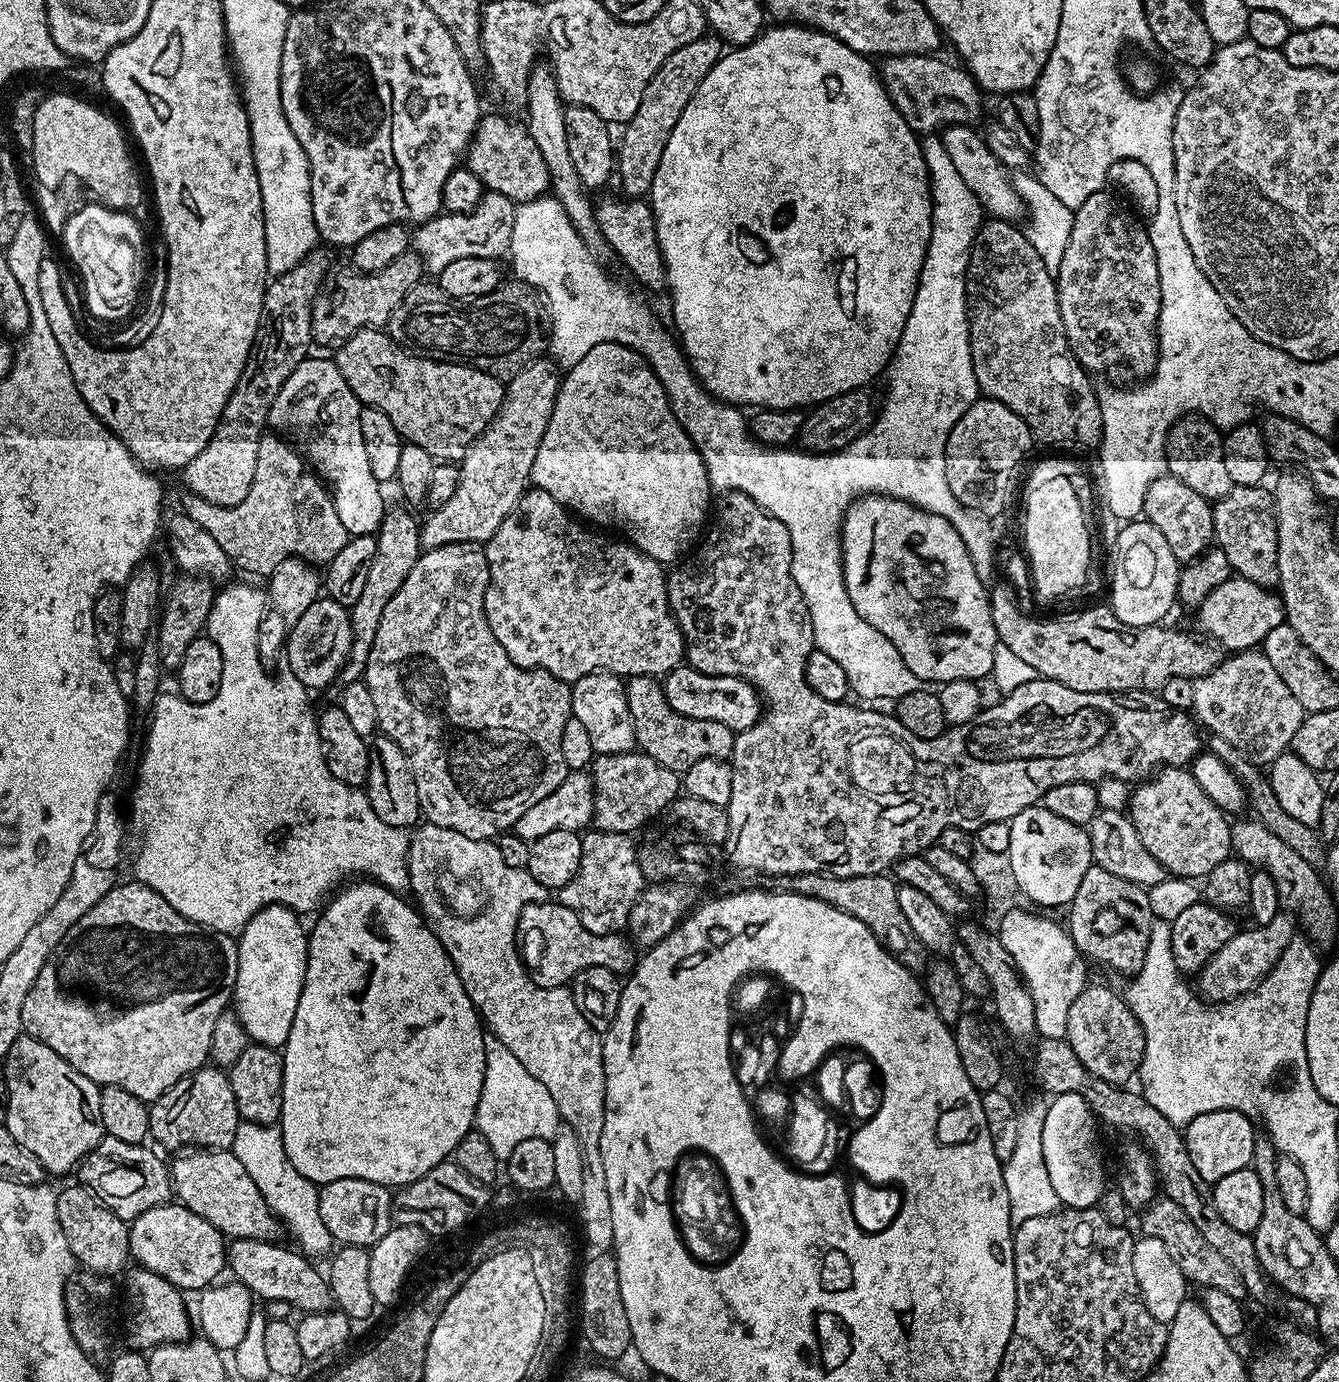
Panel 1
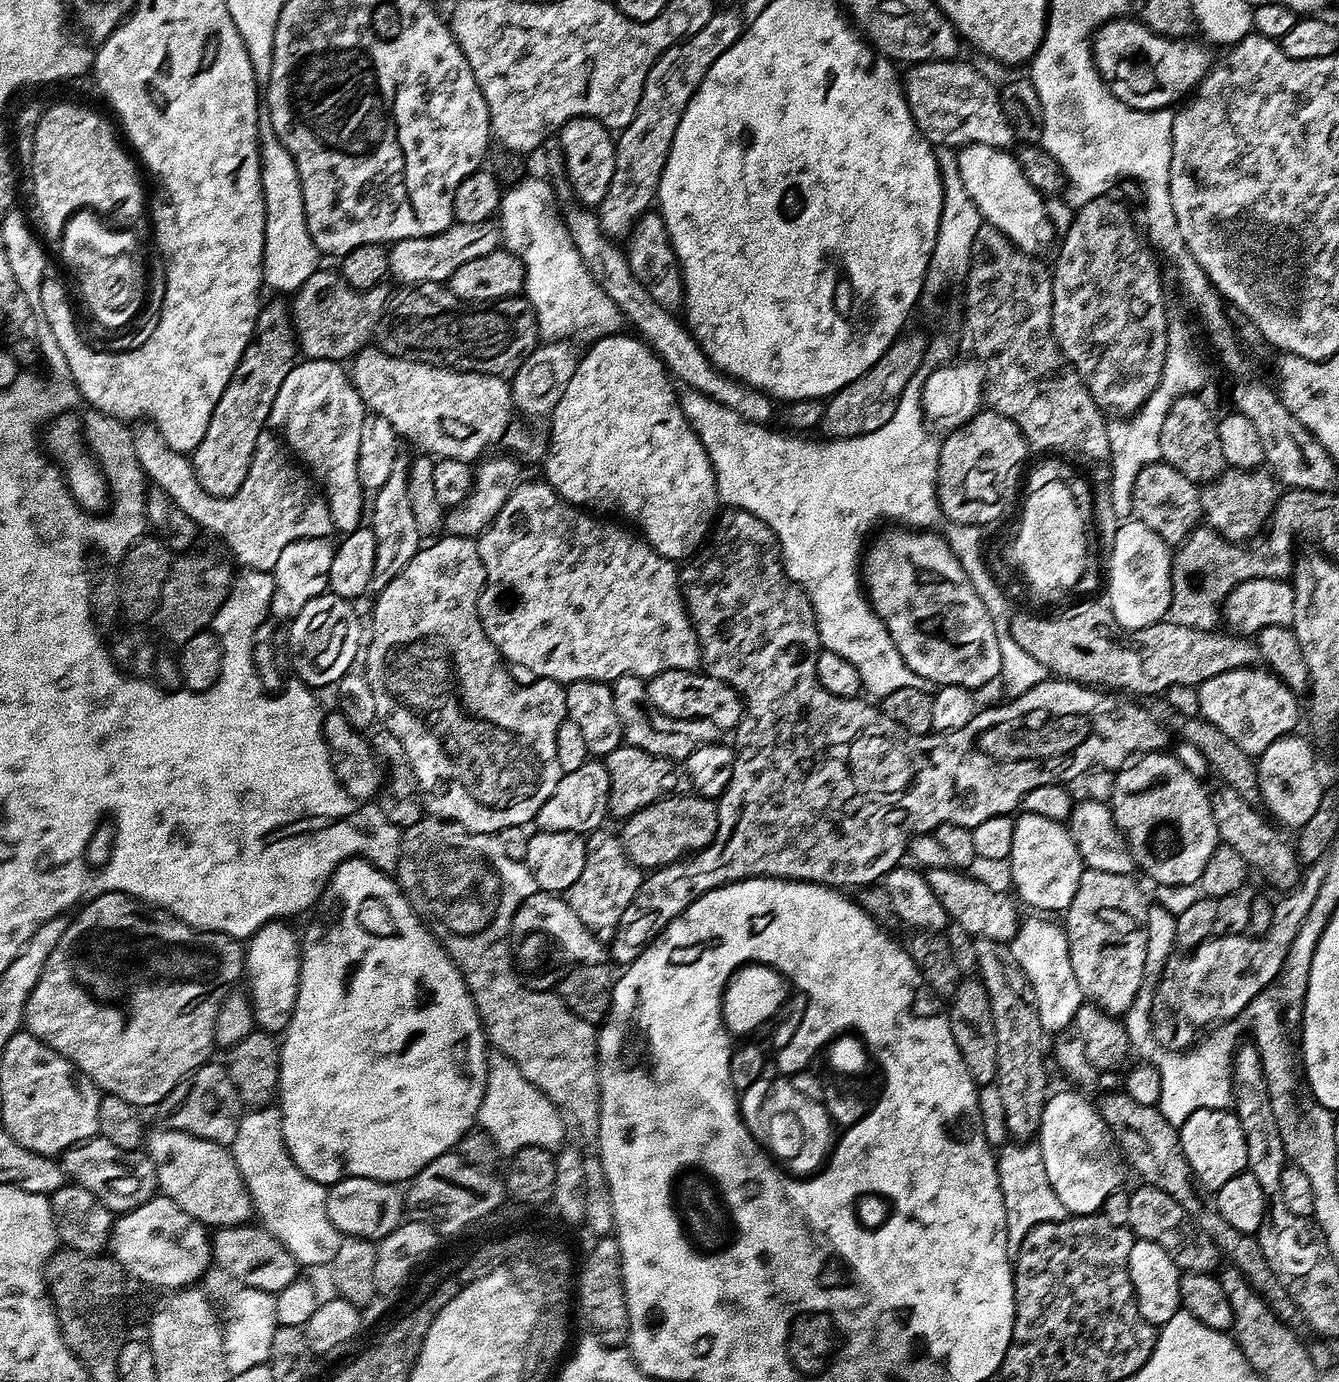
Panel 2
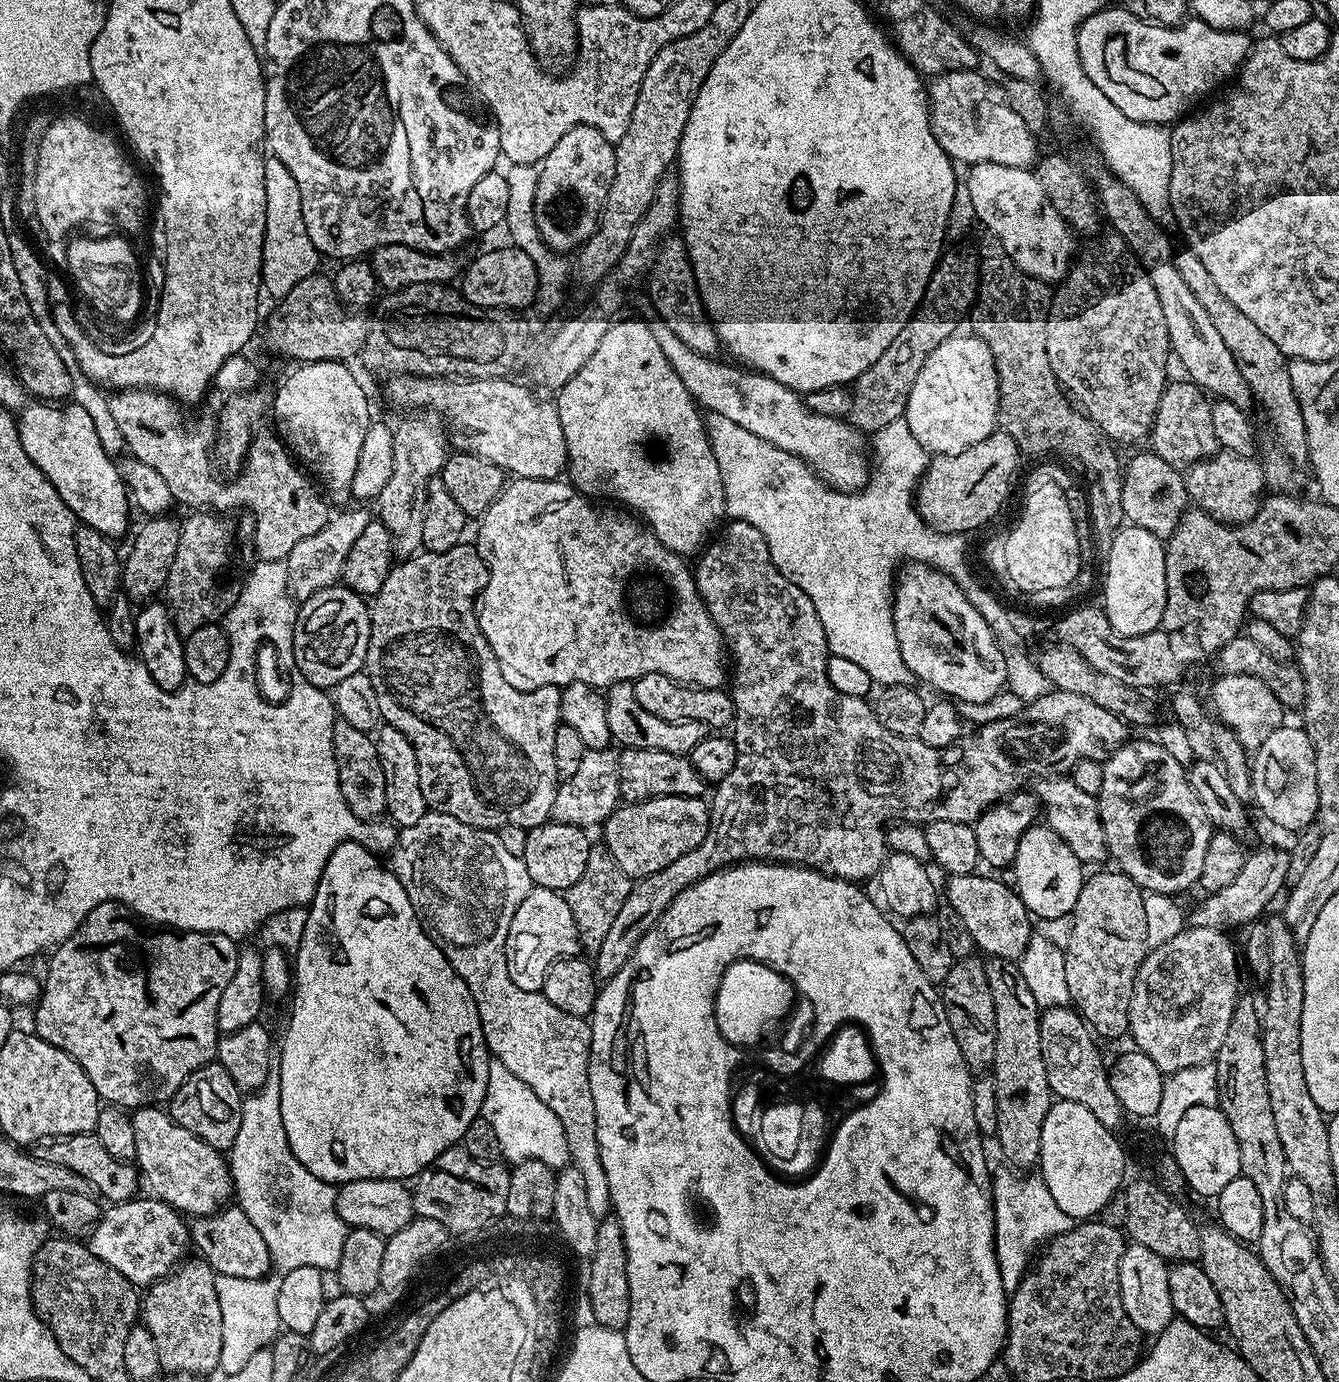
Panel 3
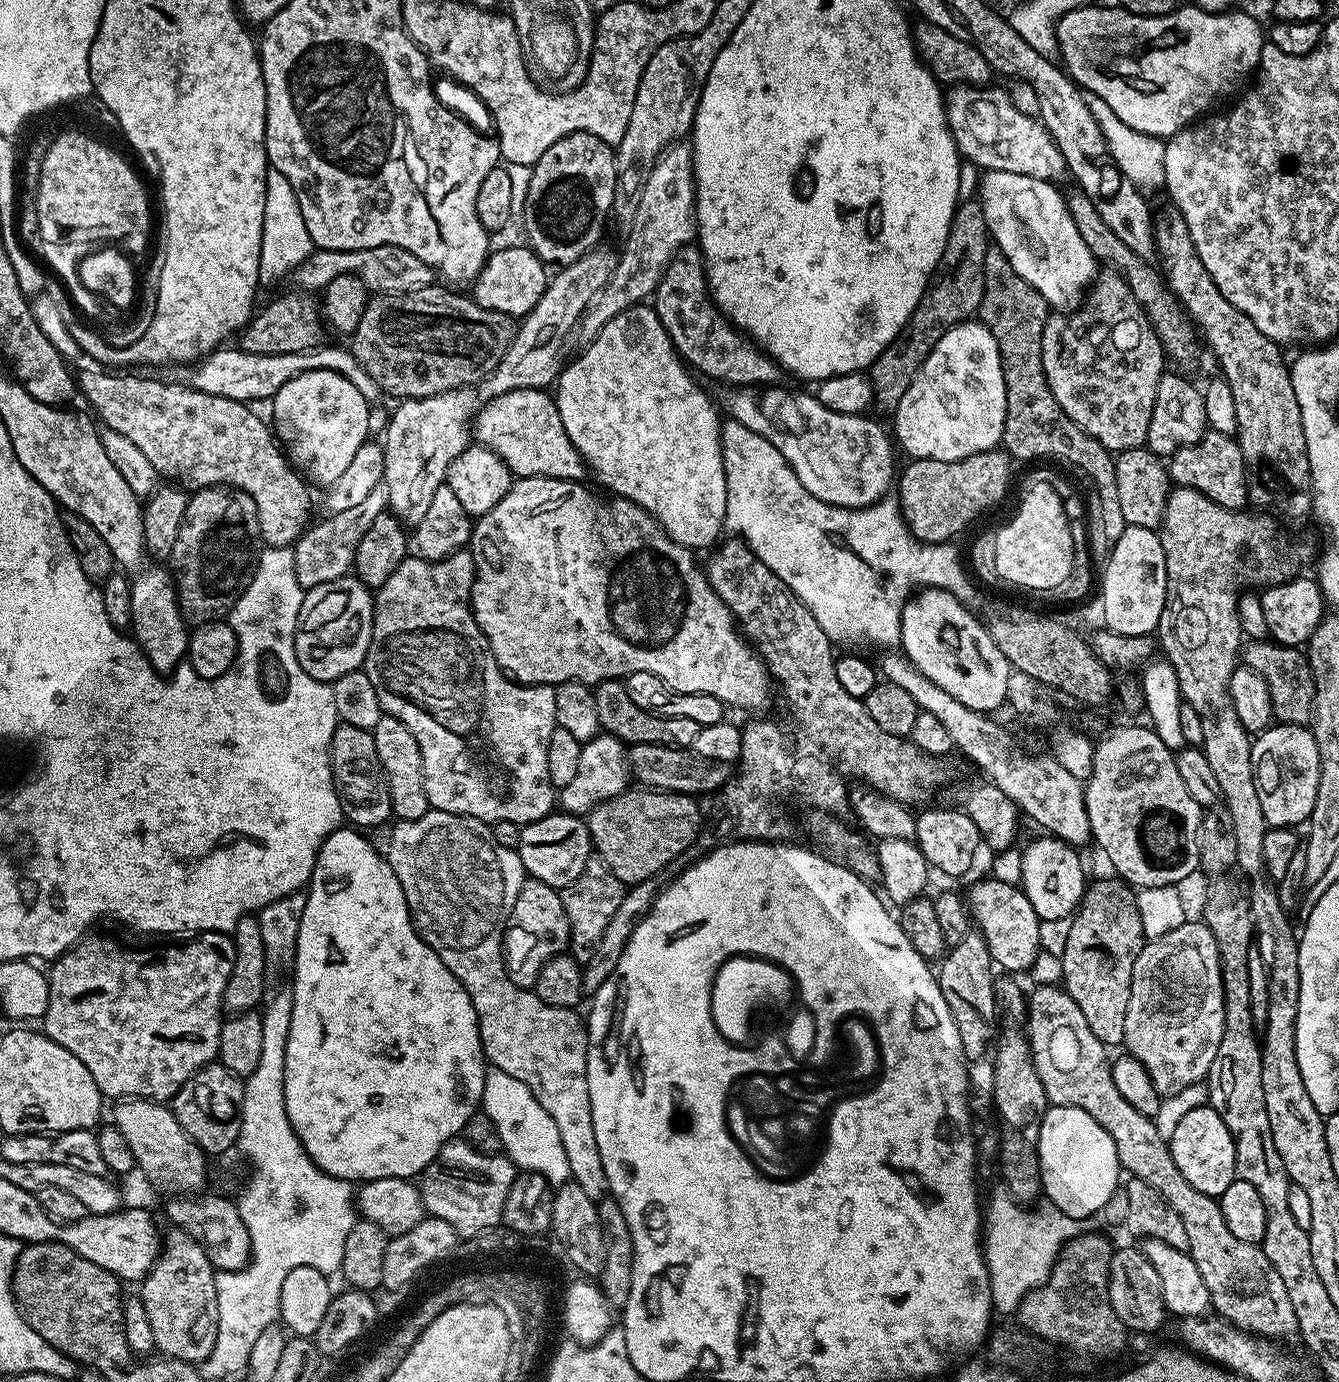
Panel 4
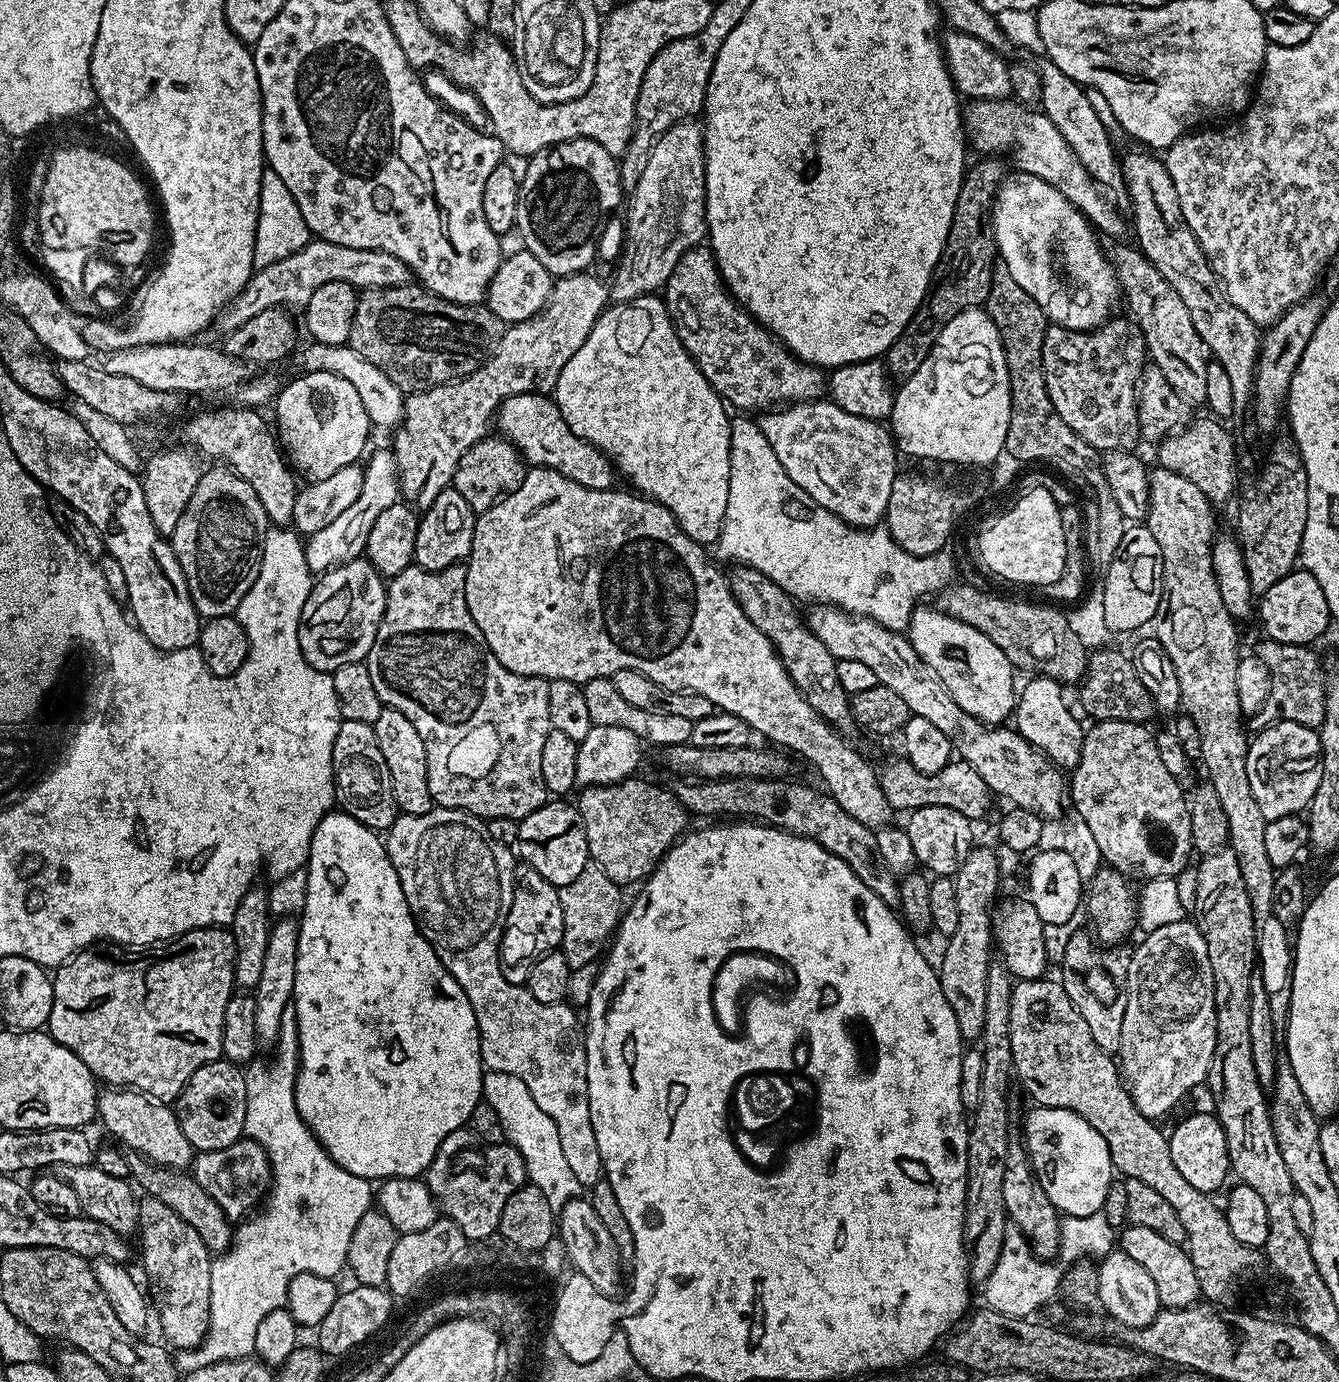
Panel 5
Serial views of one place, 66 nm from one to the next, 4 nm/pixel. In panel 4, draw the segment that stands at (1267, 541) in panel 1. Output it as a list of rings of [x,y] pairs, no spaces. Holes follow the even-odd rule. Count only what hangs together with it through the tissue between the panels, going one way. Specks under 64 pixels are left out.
[[[1209,429],[1198,443],[1179,448],[1169,459],[1168,469],[1169,479],[1175,485],[1192,487],[1223,508],[1241,511],[1249,501],[1247,468],[1233,437]]]

